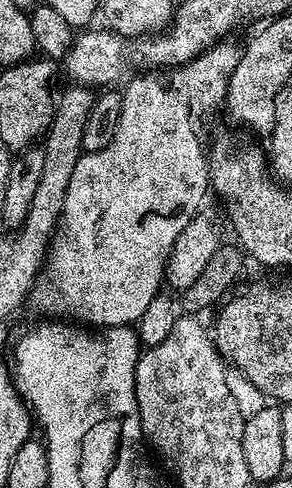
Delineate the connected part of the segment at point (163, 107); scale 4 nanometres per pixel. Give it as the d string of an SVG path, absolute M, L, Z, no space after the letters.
M227 38L222 43L212 46L204 54L200 54L192 62L173 69L167 75L170 76L167 80L161 80L158 77L161 75L158 74L142 74L146 76L136 77L127 88L121 89L120 122L116 122L116 134L112 138L112 142L108 142L108 146L104 146L104 150L87 152L82 155L80 162L76 162L76 171L72 174L72 182L68 182L68 190L62 207L62 218L58 222L58 227L44 256L44 276L47 276L47 280L43 279L41 281L42 289L40 289L41 284L37 289L44 307L51 308L54 312L67 312L68 315L75 316L75 318L70 318L86 326L125 328L137 325L137 320L153 306L154 299L158 296L158 287L163 287L166 263L180 230L184 230L184 226L188 226L190 219L203 211L202 203L206 200L206 192L211 191L210 161L207 145L202 145L202 123L217 108L219 111L223 107L226 99L226 87L232 78L232 70L236 70L236 62L240 62L242 57L242 48L239 45L234 45L232 41L233 39Z

